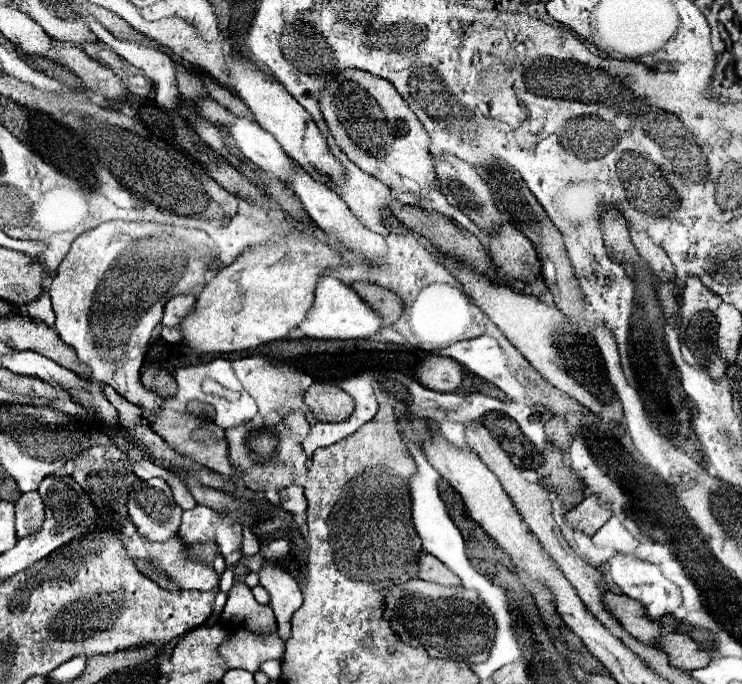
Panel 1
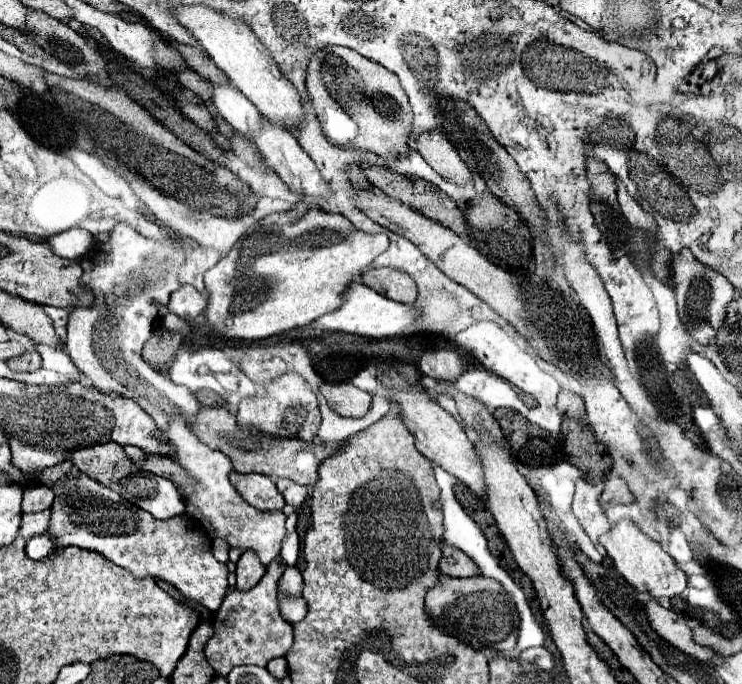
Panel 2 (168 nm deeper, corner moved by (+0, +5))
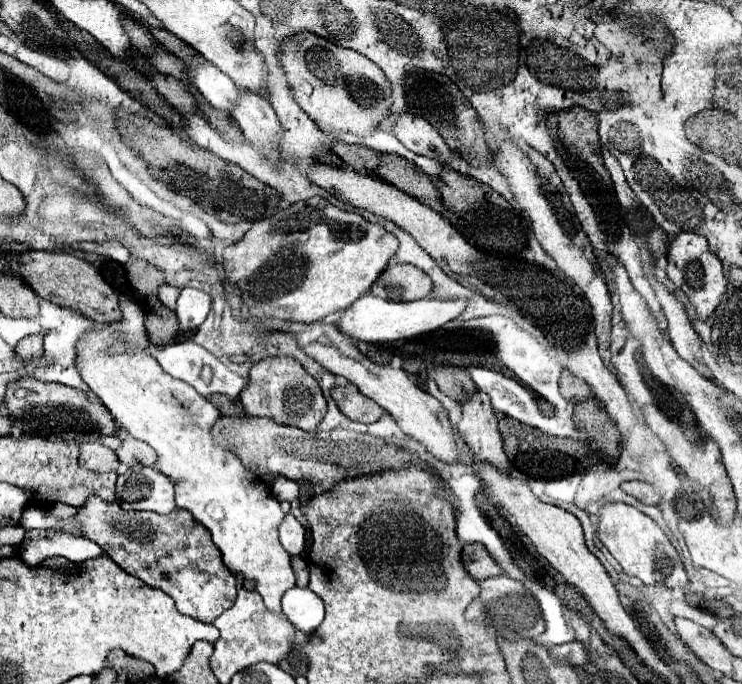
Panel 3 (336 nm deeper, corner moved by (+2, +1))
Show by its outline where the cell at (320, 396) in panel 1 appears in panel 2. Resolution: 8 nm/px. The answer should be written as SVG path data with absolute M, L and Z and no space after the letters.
M322 383L320 393L326 397L330 409L342 417L362 417L372 401L366 391L352 383Z

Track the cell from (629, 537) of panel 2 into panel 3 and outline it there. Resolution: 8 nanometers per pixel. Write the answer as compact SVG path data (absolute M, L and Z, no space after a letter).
M612 501L600 509L598 521L600 521L598 539L618 559L626 575L640 579L644 585L664 585L664 587L688 585L688 577L678 557L678 551L674 549L670 537L662 531L662 527L654 519L650 519L632 505Z

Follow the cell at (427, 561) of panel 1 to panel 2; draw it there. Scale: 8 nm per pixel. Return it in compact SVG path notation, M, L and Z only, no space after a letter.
M442 545L442 559L438 563L440 575L444 577L474 577L478 575L478 569L474 567L474 563L470 563L470 559L466 559L466 555L462 555L462 551L450 547L450 545Z

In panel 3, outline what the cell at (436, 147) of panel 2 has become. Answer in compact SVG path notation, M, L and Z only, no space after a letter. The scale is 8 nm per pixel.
M400 113L394 125L394 135L404 147L414 153L438 159L444 163L450 157L450 149L444 143L442 135L424 119L412 113Z

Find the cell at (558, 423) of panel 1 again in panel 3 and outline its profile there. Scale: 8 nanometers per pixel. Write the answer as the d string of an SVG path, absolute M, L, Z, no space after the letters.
M562 371L562 377L560 377L560 393L566 397L566 399L570 399L570 401L576 401L576 403L582 403L582 401L586 401L590 395L592 395L592 391L590 391L590 387L586 385L586 381L582 381L580 377L576 377L576 375L572 375L570 371Z

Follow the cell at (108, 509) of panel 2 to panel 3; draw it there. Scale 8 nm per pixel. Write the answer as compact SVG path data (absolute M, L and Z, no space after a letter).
M92 497L80 507L76 519L80 519L80 525L84 527L84 537L98 543L124 571L174 597L184 615L202 623L212 623L224 609L234 605L236 577L222 563L222 553L214 545L210 531L196 519L192 523L190 511L180 507L168 515L124 511L116 501L104 503L102 499Z

